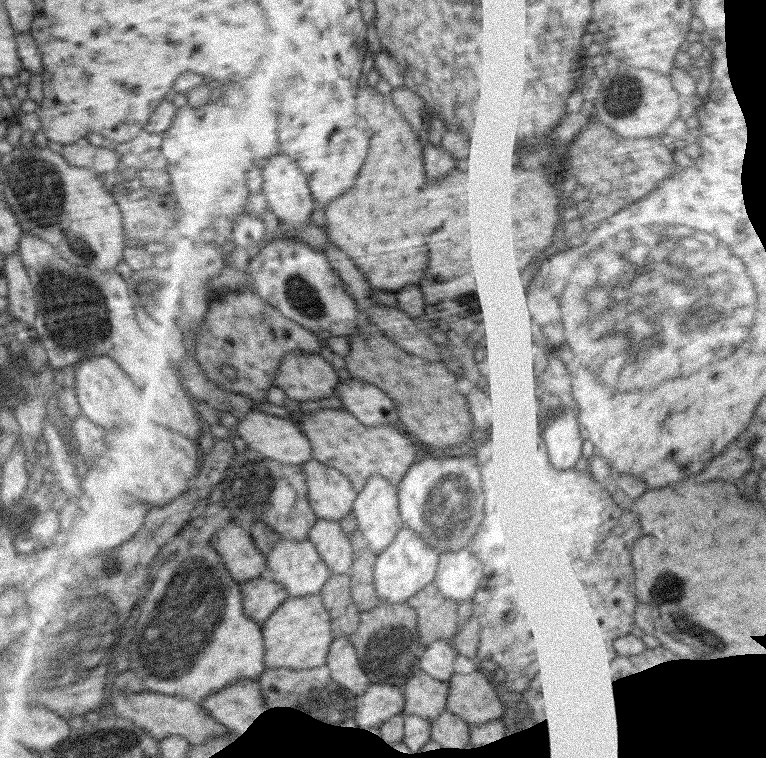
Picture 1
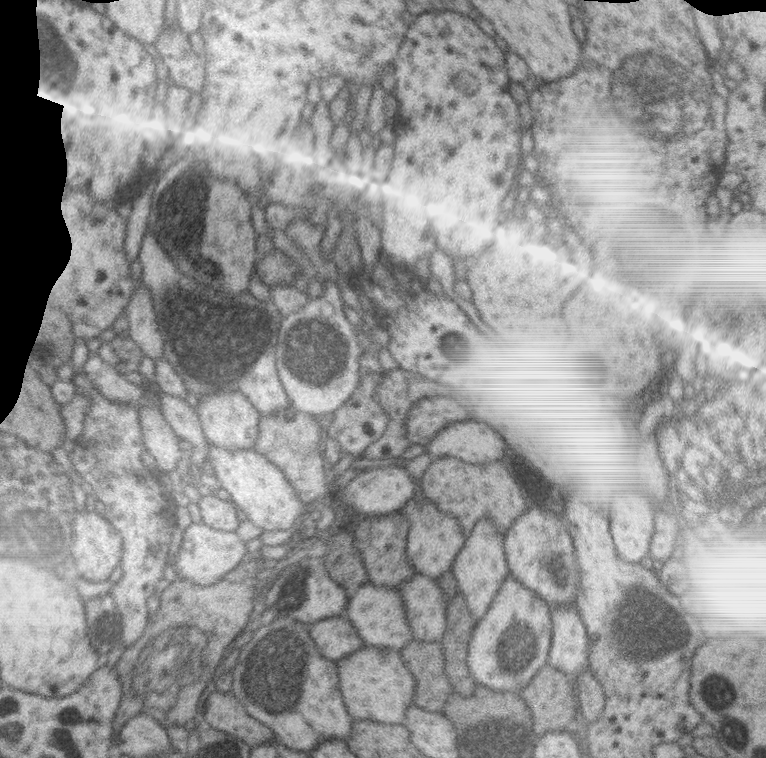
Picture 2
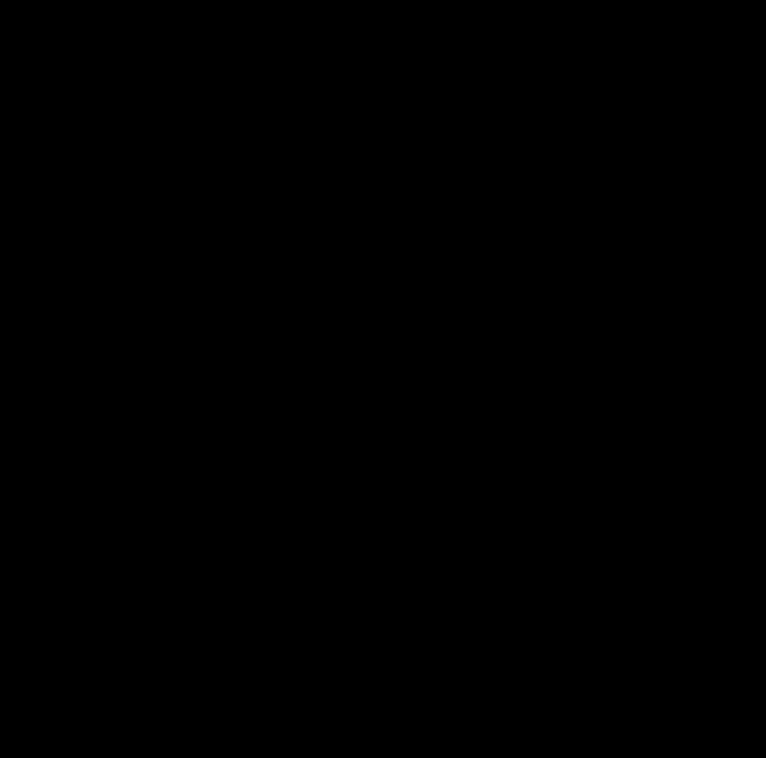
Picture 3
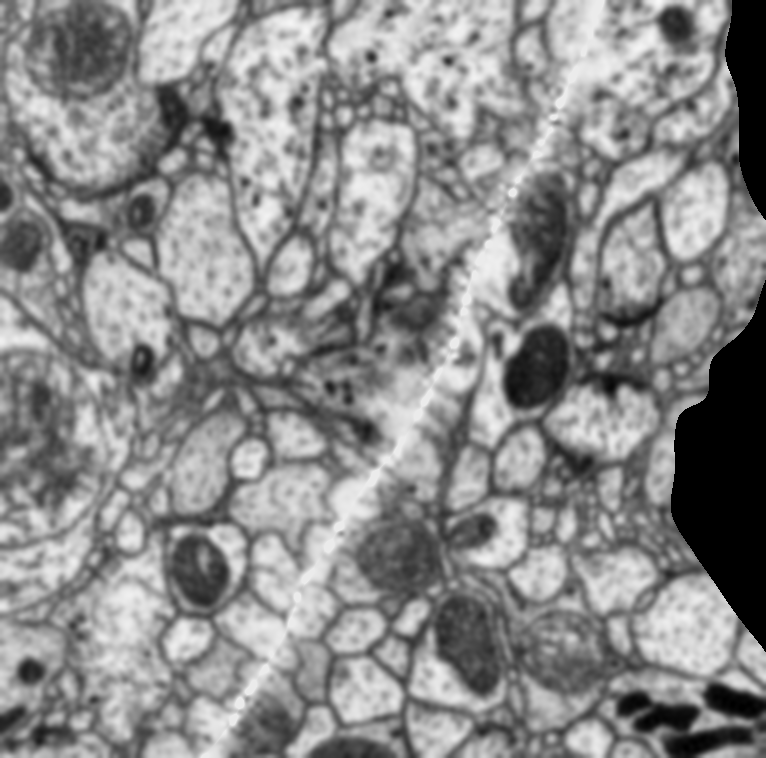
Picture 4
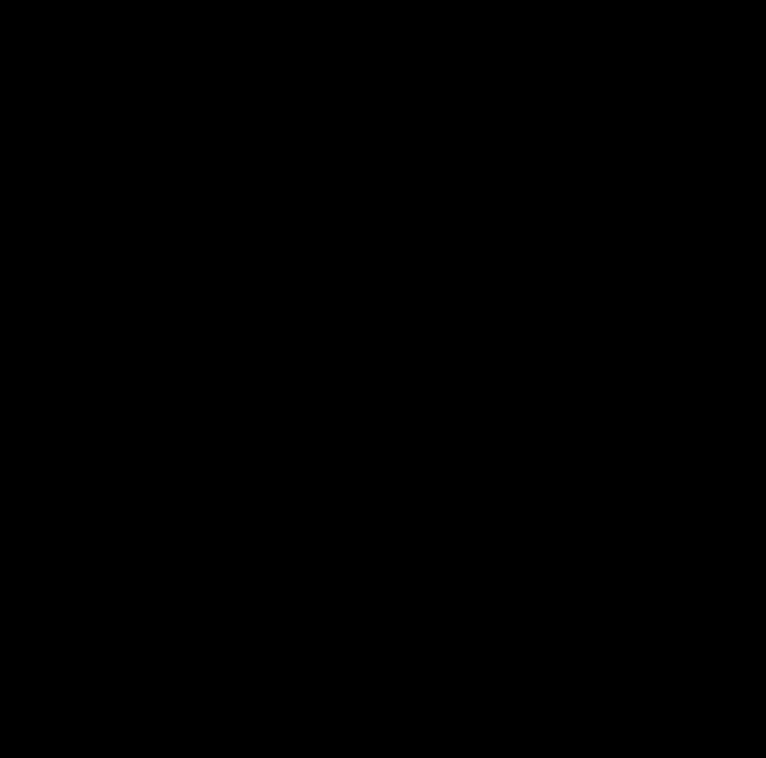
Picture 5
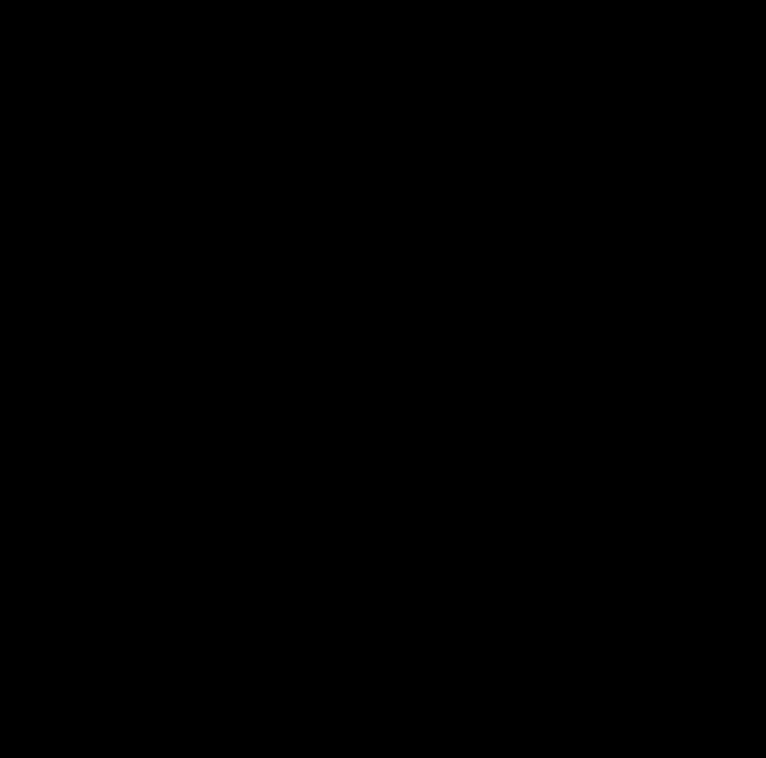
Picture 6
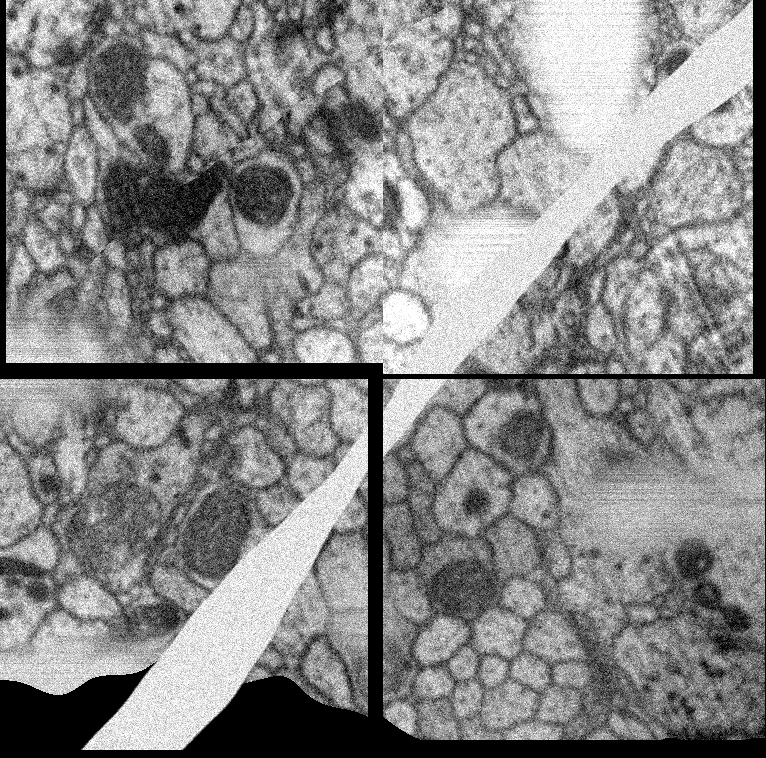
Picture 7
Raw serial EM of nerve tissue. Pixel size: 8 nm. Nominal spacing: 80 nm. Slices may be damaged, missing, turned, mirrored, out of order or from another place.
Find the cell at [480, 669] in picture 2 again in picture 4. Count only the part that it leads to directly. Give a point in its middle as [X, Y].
[246, 622]

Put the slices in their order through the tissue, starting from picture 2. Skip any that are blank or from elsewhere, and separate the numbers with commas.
2, 7, 1, 4

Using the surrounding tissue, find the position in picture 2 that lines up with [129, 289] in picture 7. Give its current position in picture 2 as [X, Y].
[174, 444]

